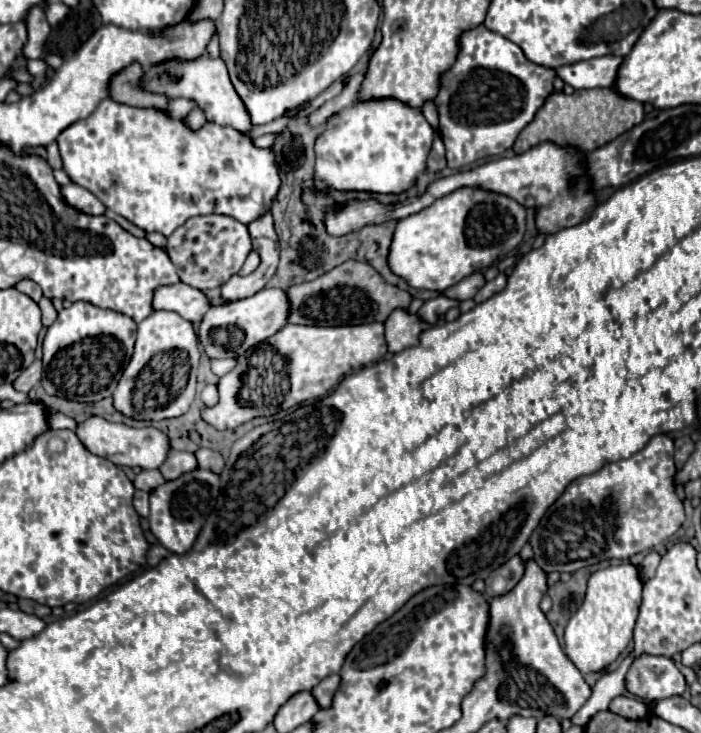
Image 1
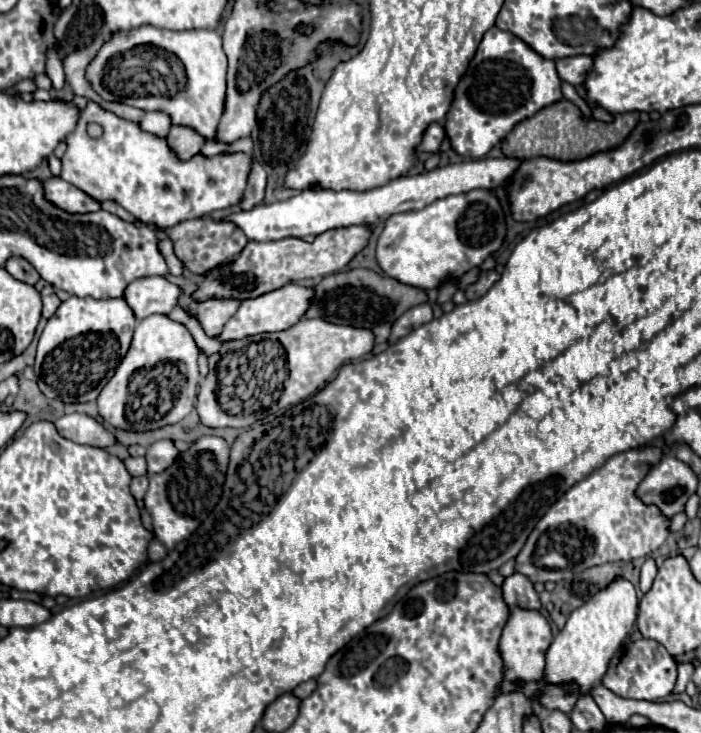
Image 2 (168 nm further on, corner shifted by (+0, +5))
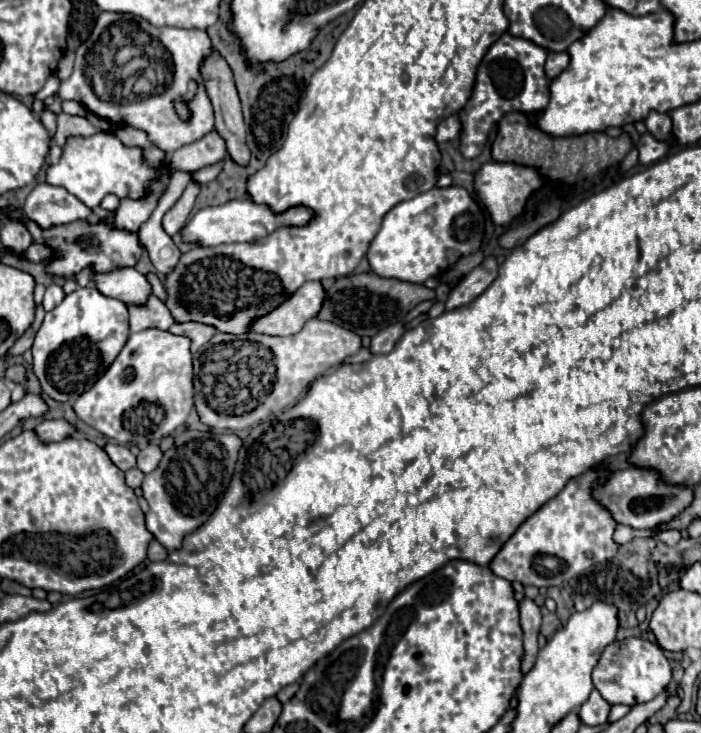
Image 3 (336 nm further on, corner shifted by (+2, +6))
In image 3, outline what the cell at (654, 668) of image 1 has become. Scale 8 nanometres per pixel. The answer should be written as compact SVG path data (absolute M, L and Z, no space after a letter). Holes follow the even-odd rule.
M628 637L624 641L610 643L604 649L592 673L594 687L610 705L624 703L630 707L654 699L658 693L662 693L668 687L670 679L672 679L672 669L668 659L664 657L664 651L658 645L640 637Z

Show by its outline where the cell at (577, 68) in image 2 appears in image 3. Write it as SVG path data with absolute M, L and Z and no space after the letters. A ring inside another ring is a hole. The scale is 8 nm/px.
M548 53L548 61L546 61L546 75L548 79L558 77L566 67L568 67L568 53Z

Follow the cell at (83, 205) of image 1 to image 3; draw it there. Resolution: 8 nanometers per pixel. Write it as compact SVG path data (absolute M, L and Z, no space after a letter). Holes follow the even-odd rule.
M40 183L32 189L26 197L24 213L42 229L92 217L92 209L88 209L78 197L68 193L64 187L48 183Z

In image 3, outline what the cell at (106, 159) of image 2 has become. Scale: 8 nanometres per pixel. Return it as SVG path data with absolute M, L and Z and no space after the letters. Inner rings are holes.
M94 133L90 137L68 137L62 157L56 165L50 165L46 171L46 181L50 185L60 185L68 189L72 195L76 195L82 203L88 207L98 207L100 201L108 195L114 193L116 197L140 197L144 193L144 185L148 185L148 177L156 177L156 167L148 165L144 159L144 149L142 147L128 147L124 145L114 133Z

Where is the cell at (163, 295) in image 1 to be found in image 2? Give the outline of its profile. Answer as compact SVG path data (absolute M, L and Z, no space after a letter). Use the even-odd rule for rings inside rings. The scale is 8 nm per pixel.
M146 276L132 280L124 290L124 300L138 320L152 314L168 314L180 298L182 290L162 276Z

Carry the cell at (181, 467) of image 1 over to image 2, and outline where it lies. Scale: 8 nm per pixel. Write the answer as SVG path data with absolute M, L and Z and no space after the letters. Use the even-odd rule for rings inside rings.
M172 440L154 442L146 450L146 456L144 456L146 464L148 464L148 474L158 474L158 472L166 470L166 466L170 466L170 462L174 462L176 456L178 456L178 450L172 444Z

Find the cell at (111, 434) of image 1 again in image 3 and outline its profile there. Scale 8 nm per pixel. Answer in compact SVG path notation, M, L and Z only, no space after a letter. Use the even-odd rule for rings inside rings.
M46 419L36 427L36 435L46 443L62 441L74 433L76 433L76 427L66 419Z

